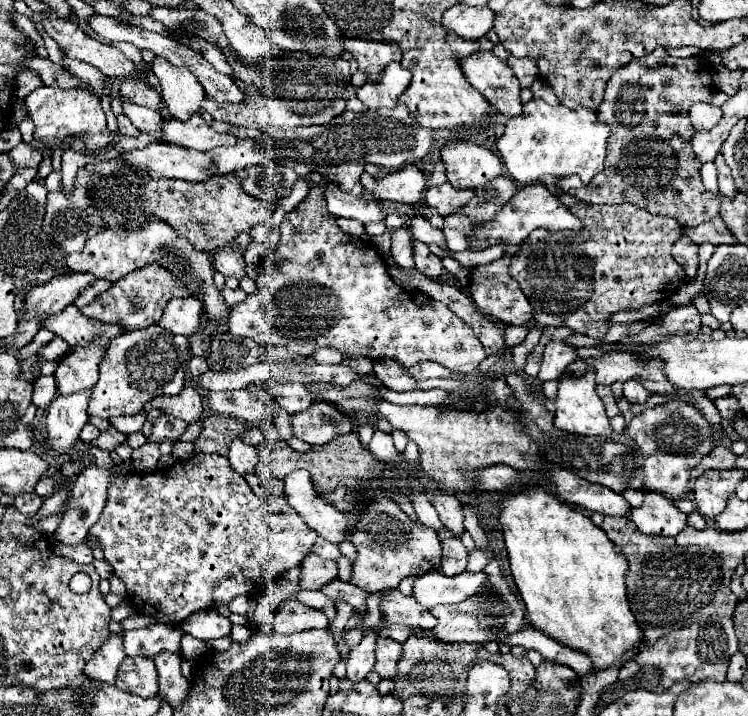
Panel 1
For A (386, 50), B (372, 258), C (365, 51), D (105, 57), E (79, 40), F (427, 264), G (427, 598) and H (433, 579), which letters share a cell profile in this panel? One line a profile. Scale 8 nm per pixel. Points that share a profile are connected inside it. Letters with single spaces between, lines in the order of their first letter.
A C
B
D E
F
G H

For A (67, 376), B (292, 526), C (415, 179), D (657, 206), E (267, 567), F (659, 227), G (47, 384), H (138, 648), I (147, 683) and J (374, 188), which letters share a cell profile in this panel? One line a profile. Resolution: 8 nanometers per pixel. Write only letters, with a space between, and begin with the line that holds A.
A
B E
C J
D
F
G
H
I

